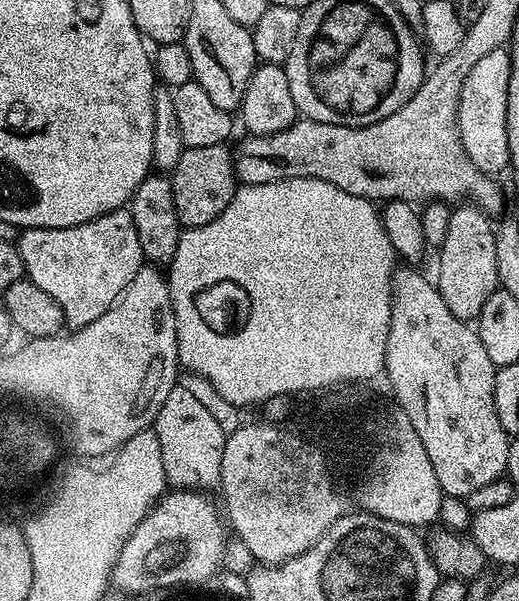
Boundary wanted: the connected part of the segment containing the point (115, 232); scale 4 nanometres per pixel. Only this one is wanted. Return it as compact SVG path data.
M127 208L114 210L85 224L69 228L42 226L24 229L20 233L17 245L26 281L37 284L37 288L49 292L49 296L53 296L53 300L61 304L64 323L71 328L93 324L97 316L105 316L108 308L121 297L133 276L137 276L137 272L145 264L141 240L137 240L137 228L133 224L131 211Z

